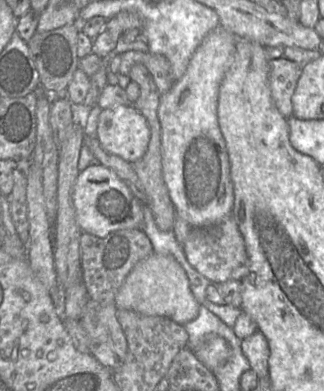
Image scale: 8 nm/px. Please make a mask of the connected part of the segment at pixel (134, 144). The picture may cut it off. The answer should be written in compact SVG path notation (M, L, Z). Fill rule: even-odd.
M114 106L101 111L97 139L109 154L135 163L147 151L150 129L145 117L131 106Z

